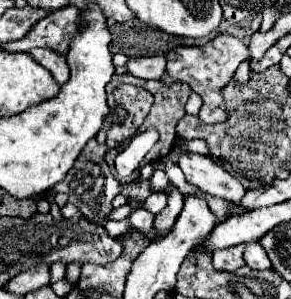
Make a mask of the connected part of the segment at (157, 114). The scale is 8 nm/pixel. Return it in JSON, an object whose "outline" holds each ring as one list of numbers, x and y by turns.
{"outline":[[129,72,123,75,114,74,111,81,106,86,108,105,110,108,112,108,112,110,115,109,115,97,112,89,116,88,122,83,128,83,144,88,155,98,155,101,148,114,148,118,146,118,140,128,156,128,156,130,159,132,159,140,141,162,142,166,144,166,150,162,154,162,154,158,165,157,172,150,173,144,176,141,176,124,178,124,178,120,180,120,180,118,186,114,184,106,186,106,186,102,188,102,188,96,190,96,190,86,188,86,188,84,184,84,184,82,172,82,172,84,164,84,164,82,160,82,160,80,144,80,134,77]]}

